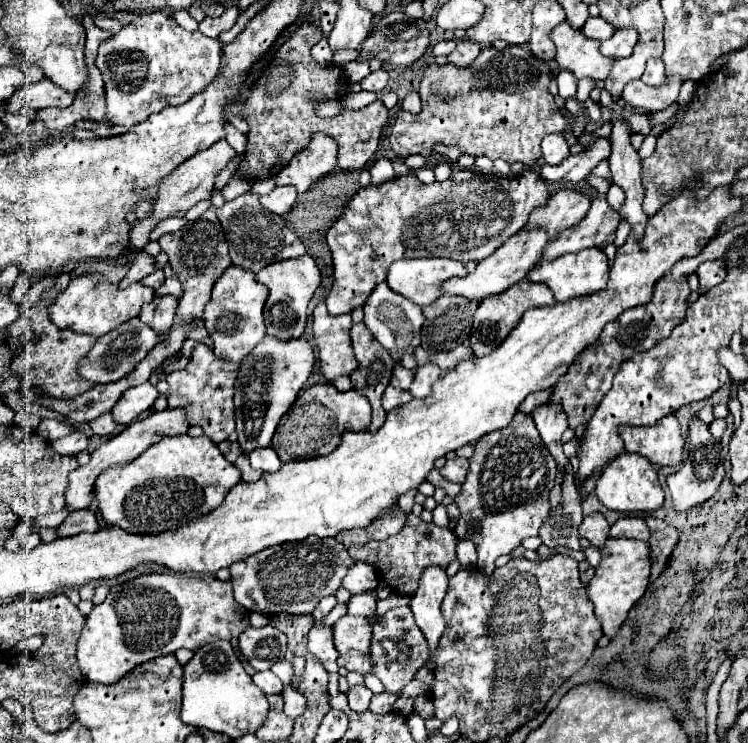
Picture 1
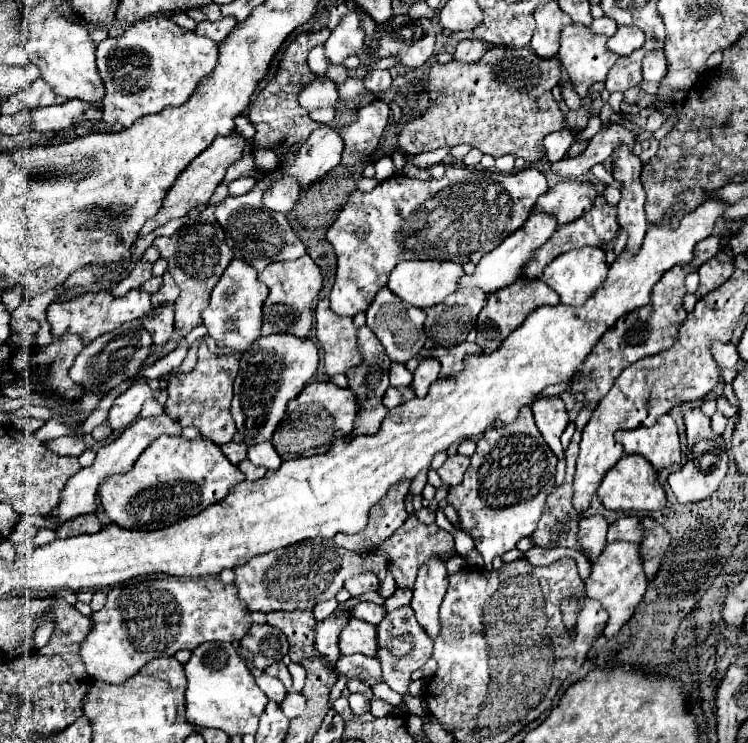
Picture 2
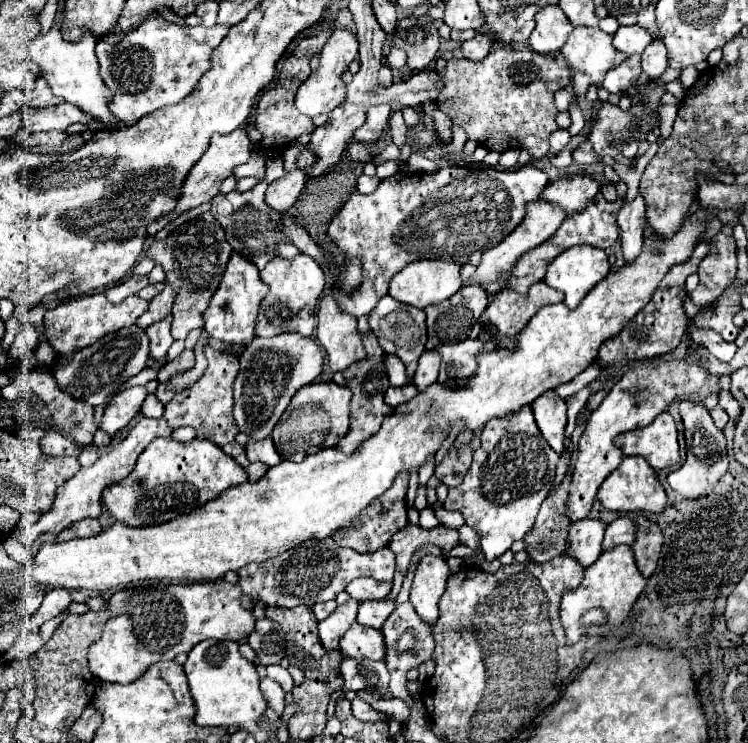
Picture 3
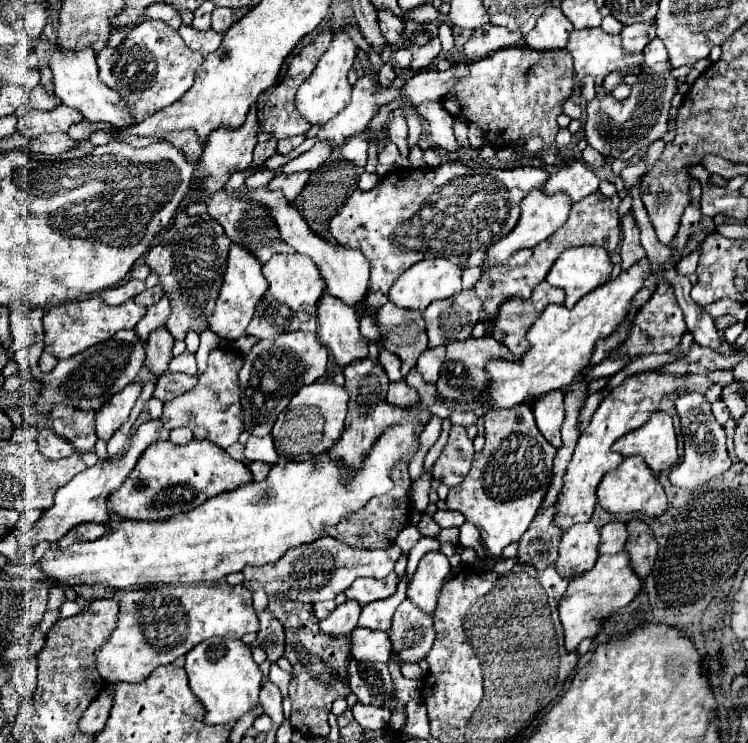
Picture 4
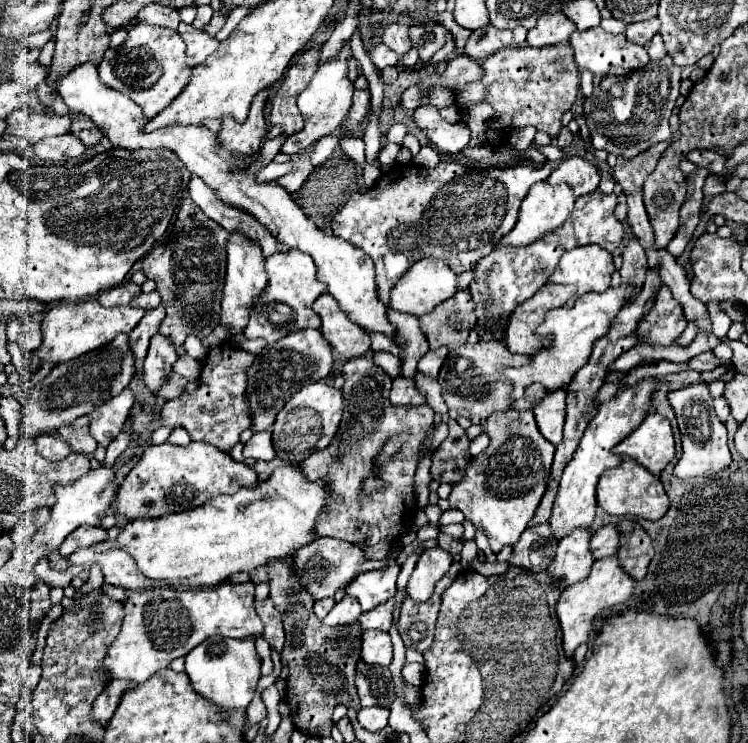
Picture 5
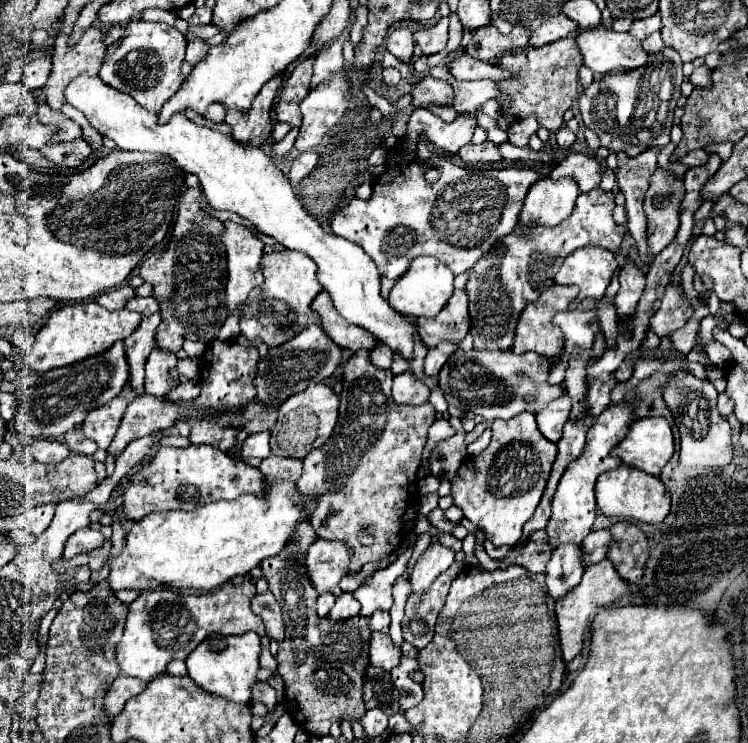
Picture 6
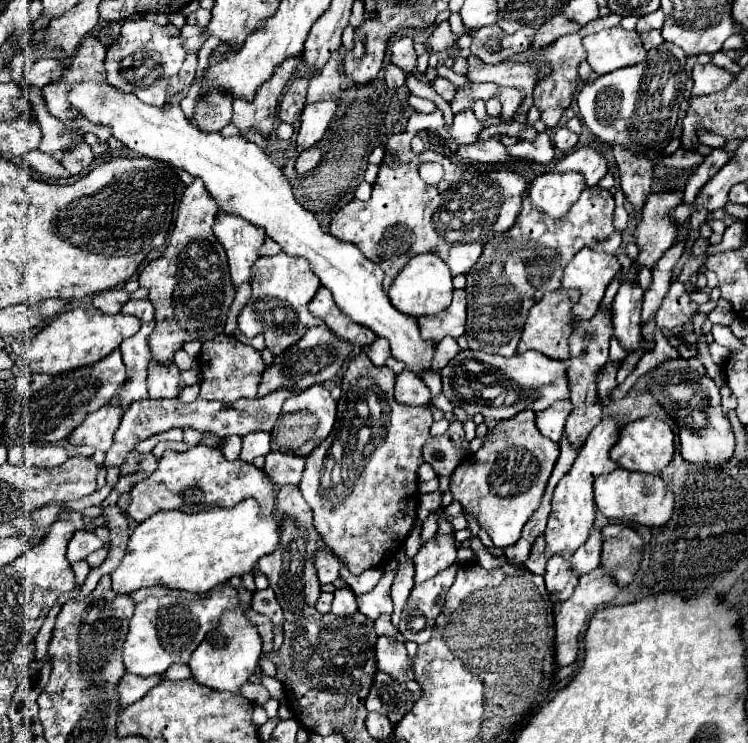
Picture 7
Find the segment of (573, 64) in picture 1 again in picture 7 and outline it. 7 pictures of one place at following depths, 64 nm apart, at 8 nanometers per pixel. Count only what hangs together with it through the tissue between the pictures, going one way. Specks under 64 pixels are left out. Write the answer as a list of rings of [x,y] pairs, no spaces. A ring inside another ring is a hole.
[[[620,26],[584,36],[582,44],[588,52],[588,64],[596,74],[608,74],[646,60],[640,36],[636,36],[634,30],[628,32]]]

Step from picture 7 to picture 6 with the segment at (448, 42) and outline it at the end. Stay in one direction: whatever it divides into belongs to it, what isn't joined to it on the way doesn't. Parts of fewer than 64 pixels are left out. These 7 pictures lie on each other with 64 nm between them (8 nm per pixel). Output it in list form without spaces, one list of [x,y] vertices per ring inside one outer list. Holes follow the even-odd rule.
[[[440,18],[438,24],[414,32],[414,42],[422,48],[426,56],[444,50],[448,42],[448,18]]]

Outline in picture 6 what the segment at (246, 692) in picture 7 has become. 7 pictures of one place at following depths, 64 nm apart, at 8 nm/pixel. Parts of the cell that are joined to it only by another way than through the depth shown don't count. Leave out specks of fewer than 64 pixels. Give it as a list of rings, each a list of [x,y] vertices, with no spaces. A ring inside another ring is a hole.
[[[258,682],[254,688],[252,688],[252,698],[254,700],[260,700],[268,706],[268,710],[274,710],[278,700],[276,700],[276,690],[272,686],[268,686],[266,682]]]

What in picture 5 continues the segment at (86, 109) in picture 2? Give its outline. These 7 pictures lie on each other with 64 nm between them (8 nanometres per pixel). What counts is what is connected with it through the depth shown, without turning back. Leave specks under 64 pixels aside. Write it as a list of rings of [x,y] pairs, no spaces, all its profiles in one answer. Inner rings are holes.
[[[16,110],[8,116],[8,130],[10,136],[22,136],[28,144],[36,144],[46,136],[66,134],[72,124],[72,114],[36,114],[26,110]]]

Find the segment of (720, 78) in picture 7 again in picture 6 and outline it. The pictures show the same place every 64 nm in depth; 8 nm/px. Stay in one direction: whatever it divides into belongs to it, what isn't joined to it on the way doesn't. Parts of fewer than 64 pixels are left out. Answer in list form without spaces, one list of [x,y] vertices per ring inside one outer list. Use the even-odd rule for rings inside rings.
[[[702,65],[698,68],[695,68],[691,76],[689,77],[689,81],[694,85],[694,87],[708,87],[711,86],[711,74],[713,69],[710,69],[706,65]]]

